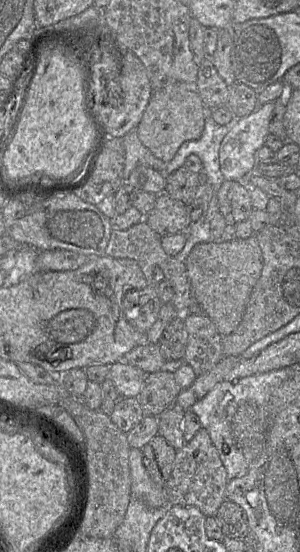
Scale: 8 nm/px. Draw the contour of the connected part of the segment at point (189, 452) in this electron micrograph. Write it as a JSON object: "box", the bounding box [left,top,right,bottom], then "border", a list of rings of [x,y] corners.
{"box":[164,427,228,517],"border":[[[203,427],[184,446],[176,451],[170,476],[164,485],[169,505],[197,508],[206,517],[215,517],[218,508],[226,499],[228,483],[226,469],[209,433]]]}

